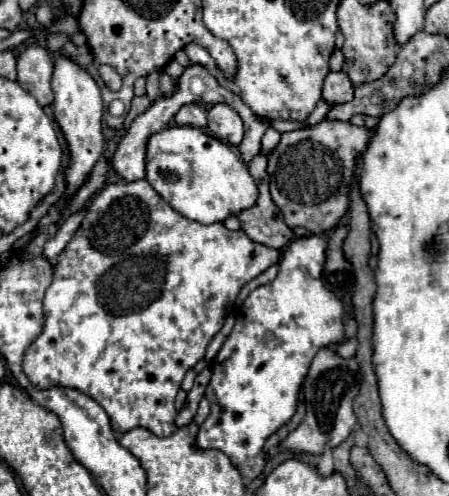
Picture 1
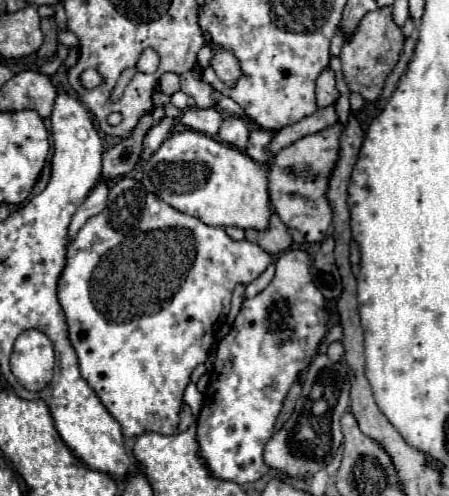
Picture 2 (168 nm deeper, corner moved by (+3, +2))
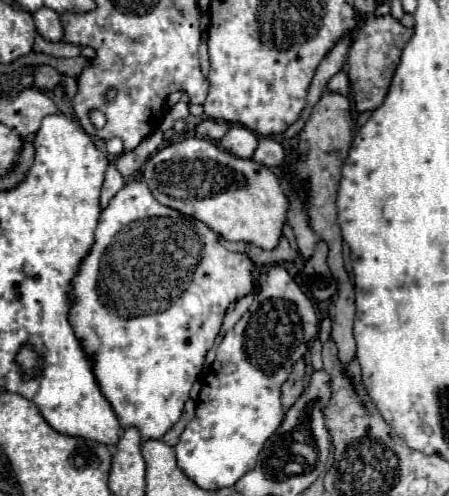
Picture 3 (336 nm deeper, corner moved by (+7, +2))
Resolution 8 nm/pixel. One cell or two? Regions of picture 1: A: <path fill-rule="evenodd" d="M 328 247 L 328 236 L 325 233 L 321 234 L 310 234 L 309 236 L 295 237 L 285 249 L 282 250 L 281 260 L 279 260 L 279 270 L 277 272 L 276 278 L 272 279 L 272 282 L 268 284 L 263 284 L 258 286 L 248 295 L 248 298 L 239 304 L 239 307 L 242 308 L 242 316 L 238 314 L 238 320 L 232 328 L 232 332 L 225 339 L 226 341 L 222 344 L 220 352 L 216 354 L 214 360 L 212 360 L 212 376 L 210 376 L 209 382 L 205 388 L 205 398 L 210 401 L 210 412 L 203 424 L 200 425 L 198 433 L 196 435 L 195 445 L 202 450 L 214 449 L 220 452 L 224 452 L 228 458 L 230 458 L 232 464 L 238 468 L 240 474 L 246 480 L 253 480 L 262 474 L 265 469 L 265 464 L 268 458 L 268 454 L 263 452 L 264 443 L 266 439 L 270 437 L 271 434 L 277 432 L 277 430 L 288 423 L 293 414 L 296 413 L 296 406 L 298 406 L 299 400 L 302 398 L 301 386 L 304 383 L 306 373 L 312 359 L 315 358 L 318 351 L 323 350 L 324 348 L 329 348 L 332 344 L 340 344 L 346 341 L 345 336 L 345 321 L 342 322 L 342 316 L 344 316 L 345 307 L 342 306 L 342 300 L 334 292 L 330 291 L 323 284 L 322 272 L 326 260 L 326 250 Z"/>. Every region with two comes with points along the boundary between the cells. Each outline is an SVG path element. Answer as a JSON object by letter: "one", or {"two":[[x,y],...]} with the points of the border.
{"A":"one"}

